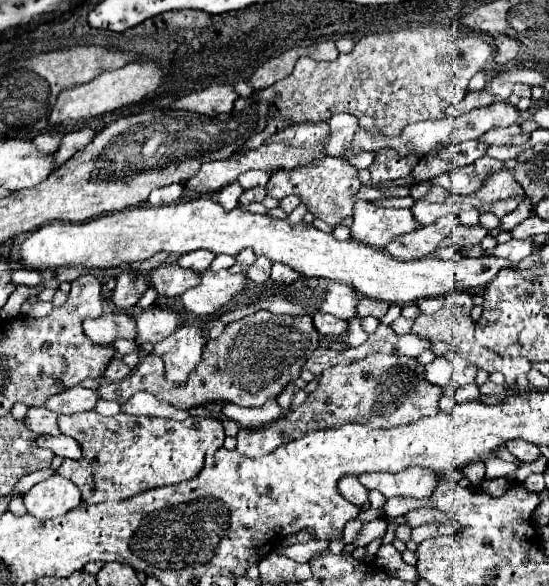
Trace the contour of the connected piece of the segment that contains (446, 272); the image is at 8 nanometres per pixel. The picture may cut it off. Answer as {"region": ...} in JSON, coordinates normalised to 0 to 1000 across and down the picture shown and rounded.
{"region":[[[379,334],[353,338],[346,345],[324,345],[324,348],[299,348],[299,352],[248,352],[248,355],[230,355],[208,365],[189,365],[179,372],[164,372],[157,379],[95,379],[80,382],[69,392],[62,392],[36,420],[36,437],[47,457],[106,457],[106,454],[149,454],[149,457],[168,457],[168,461],[197,461],[240,447],[259,447],[284,430],[299,427],[310,437],[328,437],[342,433],[353,427],[383,427],[390,433],[419,433],[430,437],[437,427],[459,423],[466,437],[488,437],[495,447],[521,451],[536,457],[539,464],[554,471],[576,471],[576,474],[597,474],[597,478],[616,478],[634,488],[641,488],[648,498],[670,509],[699,512],[707,519],[747,519],[765,509],[794,509],[801,502],[816,502],[823,495],[849,495],[849,491],[871,491],[885,488],[896,481],[896,474],[914,461],[914,454],[929,454],[929,447],[914,440],[842,440],[842,444],[798,444],[791,437],[769,440],[769,444],[725,444],[710,437],[703,427],[685,427],[670,416],[659,416],[652,410],[612,410],[605,399],[583,396],[572,386],[528,386],[525,375],[506,375],[492,372],[485,365],[463,365],[452,358],[426,355],[412,362],[397,345],[390,345]]]}

